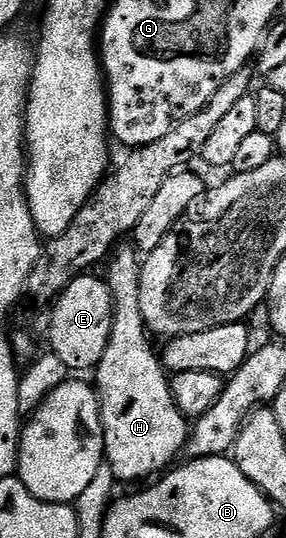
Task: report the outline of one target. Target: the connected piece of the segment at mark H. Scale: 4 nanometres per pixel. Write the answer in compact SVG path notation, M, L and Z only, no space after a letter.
M122 248L113 250L108 261L110 270L104 273L104 280L114 296L114 323L104 359L100 359L96 370L96 392L106 444L104 461L112 467L119 482L142 481L153 473L169 470L179 460L178 452L185 450L191 430L170 389L171 378L166 366L159 354L150 350L152 337L140 311L142 266L139 254L133 248Z

